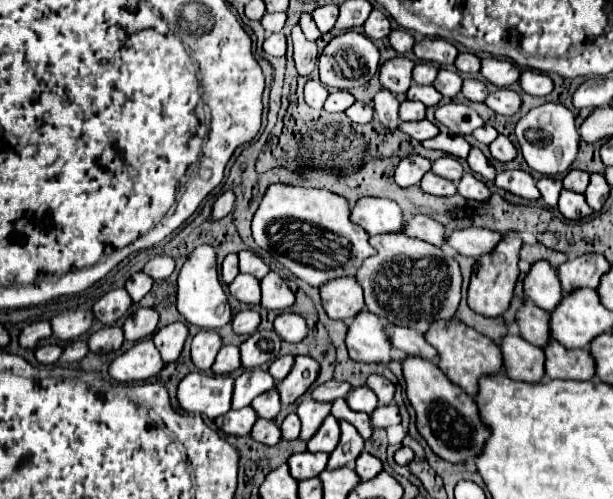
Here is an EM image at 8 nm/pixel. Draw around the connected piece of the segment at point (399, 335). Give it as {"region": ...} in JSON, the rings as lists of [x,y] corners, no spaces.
{"region":[[[398,326],[390,328],[388,334],[390,334],[394,348],[400,348],[410,356],[420,356],[424,360],[436,362],[436,350],[426,342],[424,334],[412,330],[412,328],[398,328]]]}

